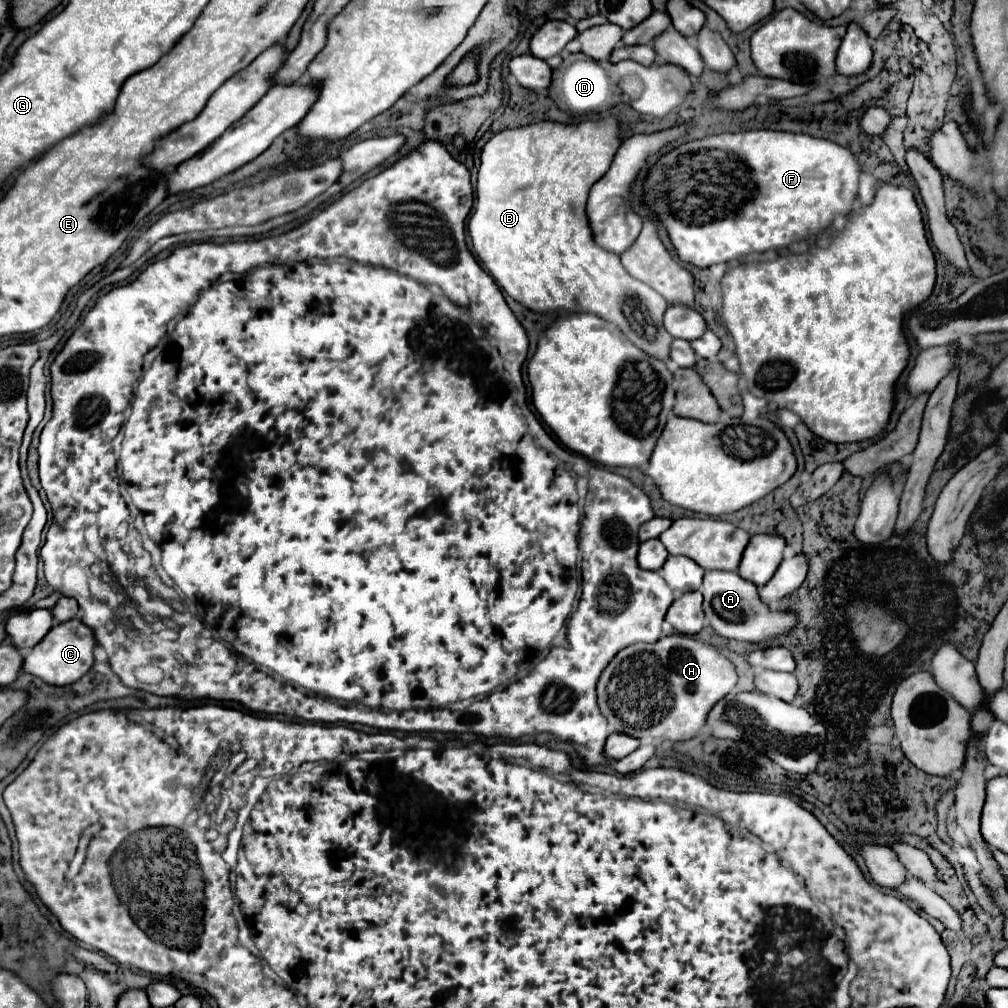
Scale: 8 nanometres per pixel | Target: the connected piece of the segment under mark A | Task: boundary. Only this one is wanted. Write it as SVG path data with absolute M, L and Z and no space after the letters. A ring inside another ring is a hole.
M709 570L703 576L703 612L709 620L709 626L723 638L741 640L741 642L767 642L777 640L781 636L791 634L797 624L799 616L793 610L771 610L757 594L757 586L753 582L743 580L737 572L725 570Z

